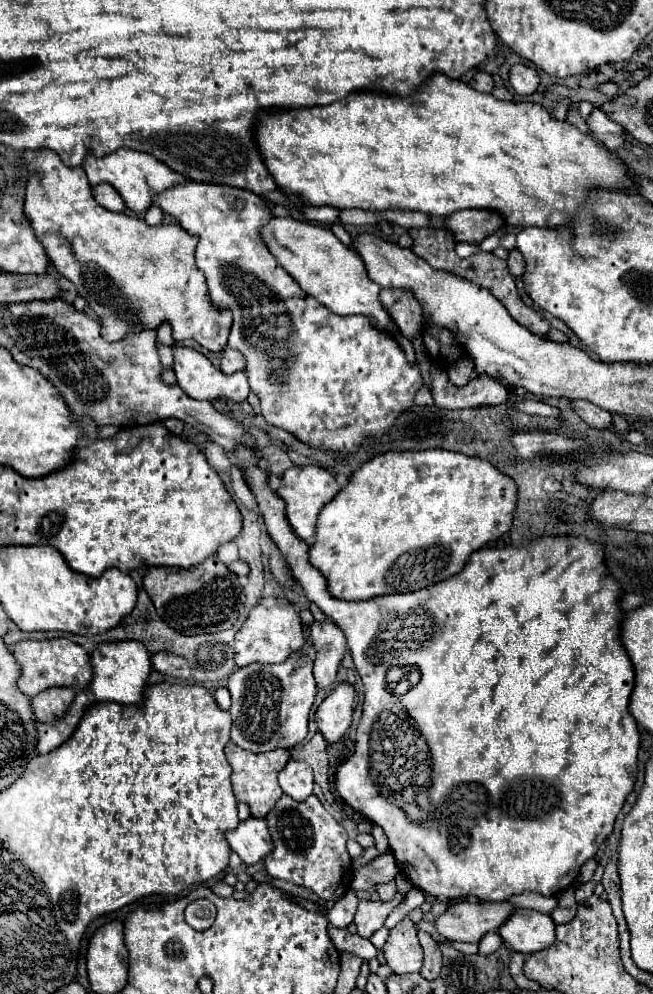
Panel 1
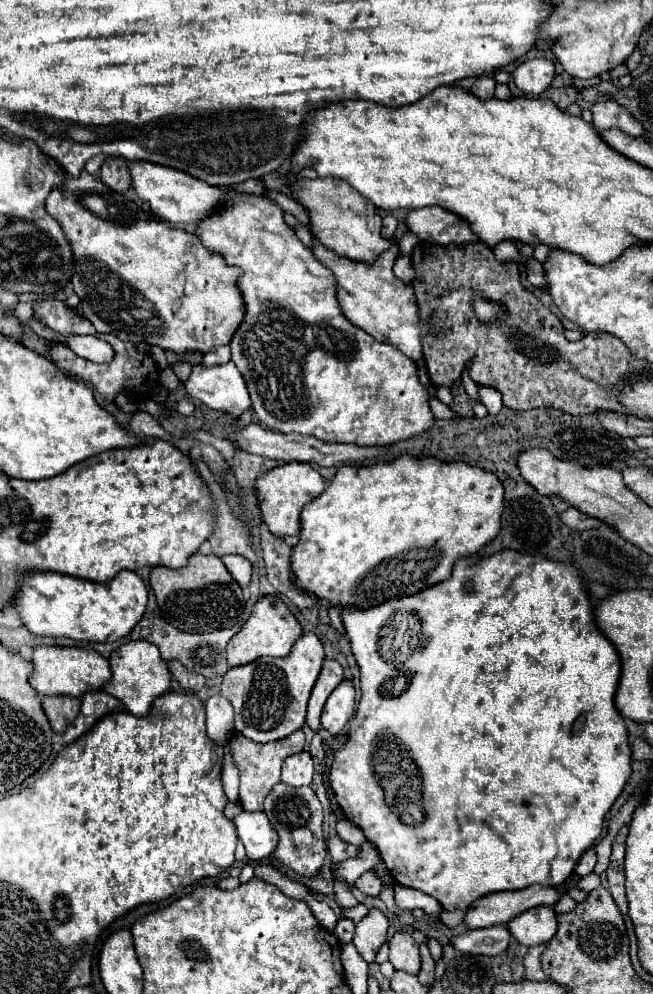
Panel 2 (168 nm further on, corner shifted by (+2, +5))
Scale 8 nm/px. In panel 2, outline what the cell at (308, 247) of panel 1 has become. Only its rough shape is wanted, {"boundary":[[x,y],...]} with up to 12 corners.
{"boundary":[[319,245],[345,317],[423,359],[415,289],[393,275],[399,245],[373,265]]}

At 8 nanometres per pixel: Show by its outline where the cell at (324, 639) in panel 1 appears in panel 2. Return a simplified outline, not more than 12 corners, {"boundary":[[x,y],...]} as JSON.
{"boundary":[[325,661],[313,687],[307,725],[321,727],[321,709],[343,681],[343,667]]}

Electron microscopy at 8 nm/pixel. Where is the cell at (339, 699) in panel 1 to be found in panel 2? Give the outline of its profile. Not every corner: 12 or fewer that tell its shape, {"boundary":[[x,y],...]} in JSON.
{"boundary":[[349,681],[333,689],[321,715],[323,729],[341,733],[355,711]]}

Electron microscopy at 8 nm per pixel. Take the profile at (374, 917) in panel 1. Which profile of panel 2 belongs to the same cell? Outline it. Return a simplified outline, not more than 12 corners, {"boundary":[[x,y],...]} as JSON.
{"boundary":[[371,909],[357,923],[353,943],[367,963],[387,939],[385,913]]}

